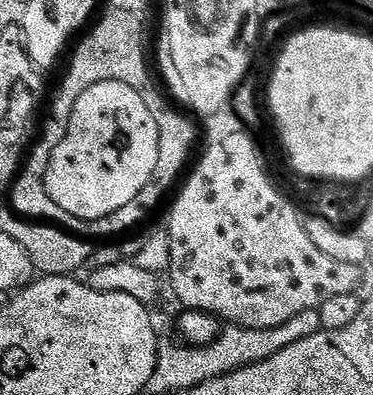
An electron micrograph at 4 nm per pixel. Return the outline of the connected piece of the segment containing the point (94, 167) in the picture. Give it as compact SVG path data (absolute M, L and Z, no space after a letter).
M86 85L85 90L74 97L73 102L77 105L77 114L69 114L69 121L60 135L58 144L49 157L49 167L45 170L43 181L47 184L47 192L51 200L61 202L65 210L73 210L73 214L81 214L81 218L101 218L101 214L109 214L109 210L117 210L117 206L125 206L141 186L145 186L145 178L149 178L149 170L153 170L153 162L157 162L157 130L153 130L153 118L149 115L149 110L141 106L141 98L133 94L133 90L125 90L125 86L90 86Z

